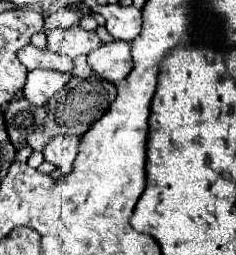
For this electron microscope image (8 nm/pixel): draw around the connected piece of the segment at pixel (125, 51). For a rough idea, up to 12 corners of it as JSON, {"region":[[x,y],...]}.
{"region":[[101,44],[87,60],[91,70],[117,82],[131,72],[131,44]]}

